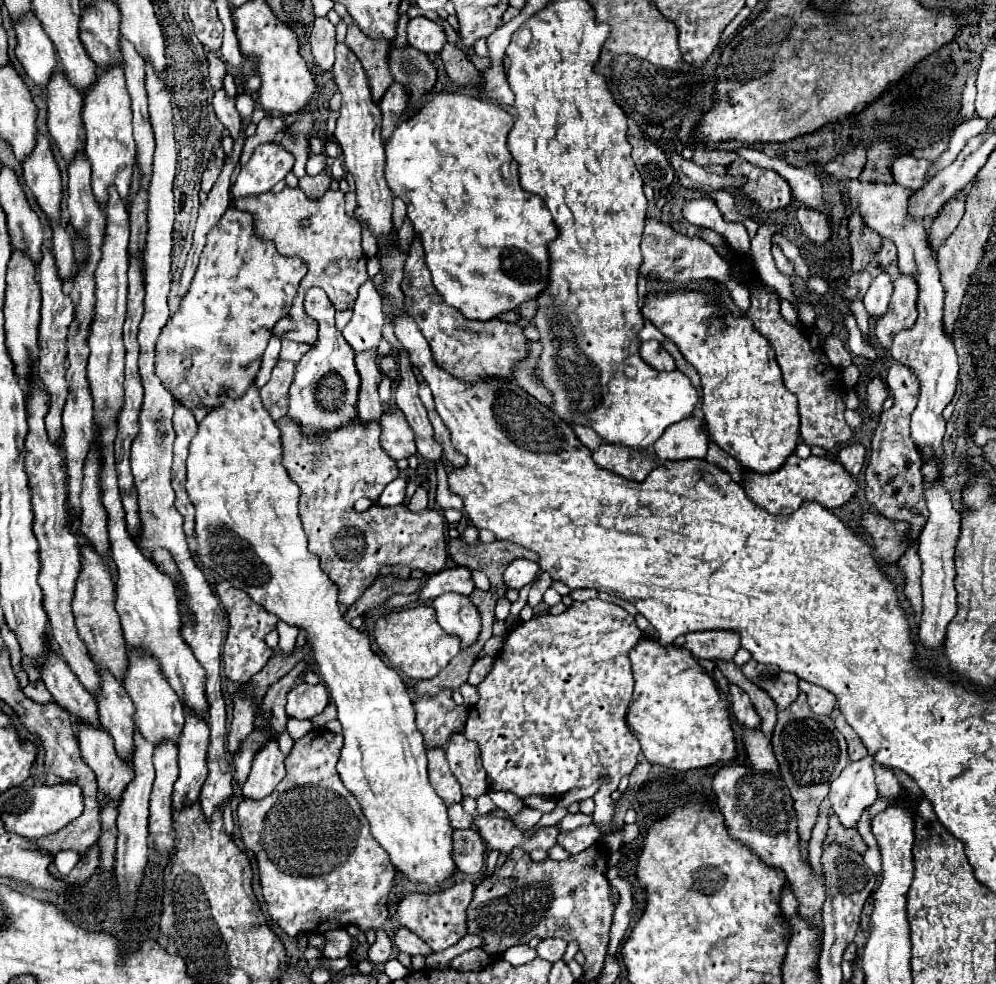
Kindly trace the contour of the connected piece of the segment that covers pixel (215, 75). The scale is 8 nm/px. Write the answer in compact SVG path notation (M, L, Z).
M208 52L208 64L210 64L210 84L214 90L220 90L226 76L226 62L216 52Z

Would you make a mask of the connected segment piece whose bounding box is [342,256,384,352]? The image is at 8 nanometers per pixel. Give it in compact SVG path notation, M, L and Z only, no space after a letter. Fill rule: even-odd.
M378 256L368 258L368 280L360 286L358 300L354 302L354 316L348 326L342 330L346 342L354 348L354 352L378 348L382 340L382 324L384 324L384 310L382 298L374 288L374 274L380 272Z

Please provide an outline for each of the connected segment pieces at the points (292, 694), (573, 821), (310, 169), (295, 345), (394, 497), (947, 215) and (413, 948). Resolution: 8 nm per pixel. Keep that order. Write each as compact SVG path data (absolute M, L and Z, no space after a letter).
M300 682L288 692L286 714L290 718L310 720L310 718L318 716L326 704L328 704L328 692L322 684L310 686L306 682Z
M566 814L560 822L558 822L558 826L560 826L560 830L562 832L570 832L570 830L574 830L574 828L578 828L578 826L584 826L584 824L592 824L592 816L586 816L586 814Z
M310 154L308 156L308 164L306 164L306 172L310 176L320 174L326 168L326 154Z
M282 340L282 350L280 350L280 358L282 360L290 360L290 362L300 362L300 358L310 350L308 344L300 344L300 342L292 342L292 340Z
M396 478L384 488L378 502L380 502L380 506L398 506L404 502L404 498L406 498L406 480Z
M954 196L948 204L944 204L944 208L940 210L940 216L930 226L930 244L934 248L942 246L942 242L948 238L948 234L952 234L952 230L956 230L962 214L964 214L962 196Z
M400 928L396 932L396 948L400 952L406 952L410 956L416 956L416 954L422 954L422 956L428 956L432 954L430 946L426 942L422 942L422 938L418 938L416 934L412 934L410 930L406 928Z

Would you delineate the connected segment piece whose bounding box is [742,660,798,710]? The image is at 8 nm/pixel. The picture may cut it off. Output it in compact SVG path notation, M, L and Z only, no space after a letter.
M756 660L746 662L742 666L742 672L748 680L752 680L756 686L768 692L780 710L788 708L798 696L798 676L796 674L782 672L776 666L760 664Z

